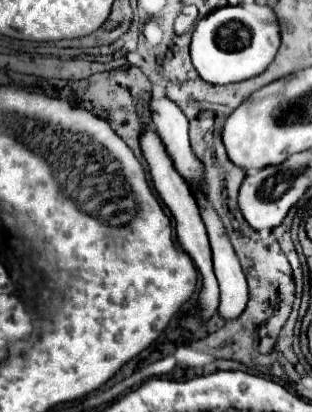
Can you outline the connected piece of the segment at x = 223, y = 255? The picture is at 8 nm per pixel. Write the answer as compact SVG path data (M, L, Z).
M197 194L197 204L199 204L199 210L201 210L201 216L203 216L203 222L207 226L207 232L209 232L209 240L211 240L211 250L213 250L213 268L215 268L215 276L219 280L219 288L221 288L221 304L219 304L219 310L217 314L225 320L225 322L231 322L233 318L237 318L245 306L247 306L247 282L245 282L245 274L241 270L241 264L235 256L235 250L225 234L225 228L217 216L217 212L211 208L209 200L201 194Z

